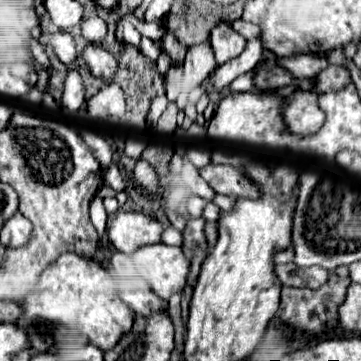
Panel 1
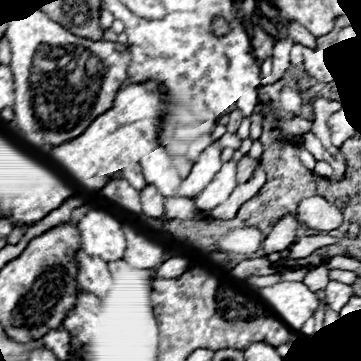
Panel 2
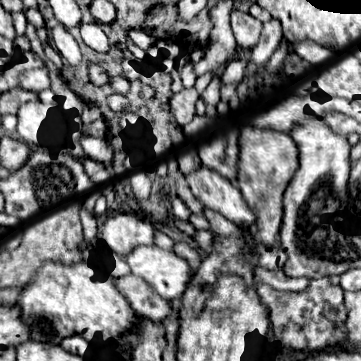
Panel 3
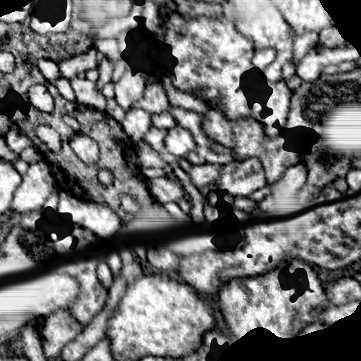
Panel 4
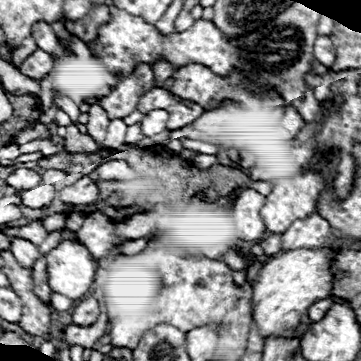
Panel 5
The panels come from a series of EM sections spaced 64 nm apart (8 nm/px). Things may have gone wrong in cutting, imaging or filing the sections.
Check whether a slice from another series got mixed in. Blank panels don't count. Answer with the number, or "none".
none

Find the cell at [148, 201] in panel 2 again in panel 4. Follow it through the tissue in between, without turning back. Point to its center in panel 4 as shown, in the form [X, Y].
[200, 176]

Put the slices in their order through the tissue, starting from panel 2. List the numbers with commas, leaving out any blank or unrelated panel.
2, 1, 3, 5, 4

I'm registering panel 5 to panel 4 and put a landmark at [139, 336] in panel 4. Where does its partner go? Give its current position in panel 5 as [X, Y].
[294, 299]

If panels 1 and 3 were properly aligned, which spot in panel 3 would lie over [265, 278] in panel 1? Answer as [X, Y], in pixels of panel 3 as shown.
[258, 287]

